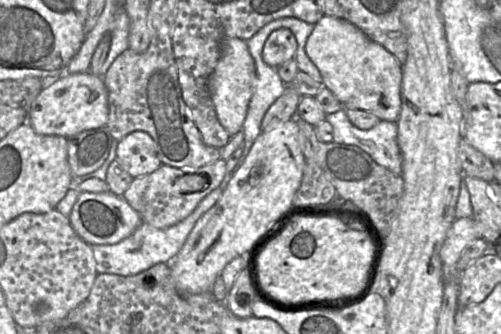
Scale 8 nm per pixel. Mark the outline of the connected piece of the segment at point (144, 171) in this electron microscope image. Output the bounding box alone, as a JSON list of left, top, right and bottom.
[116,131,161,178]

